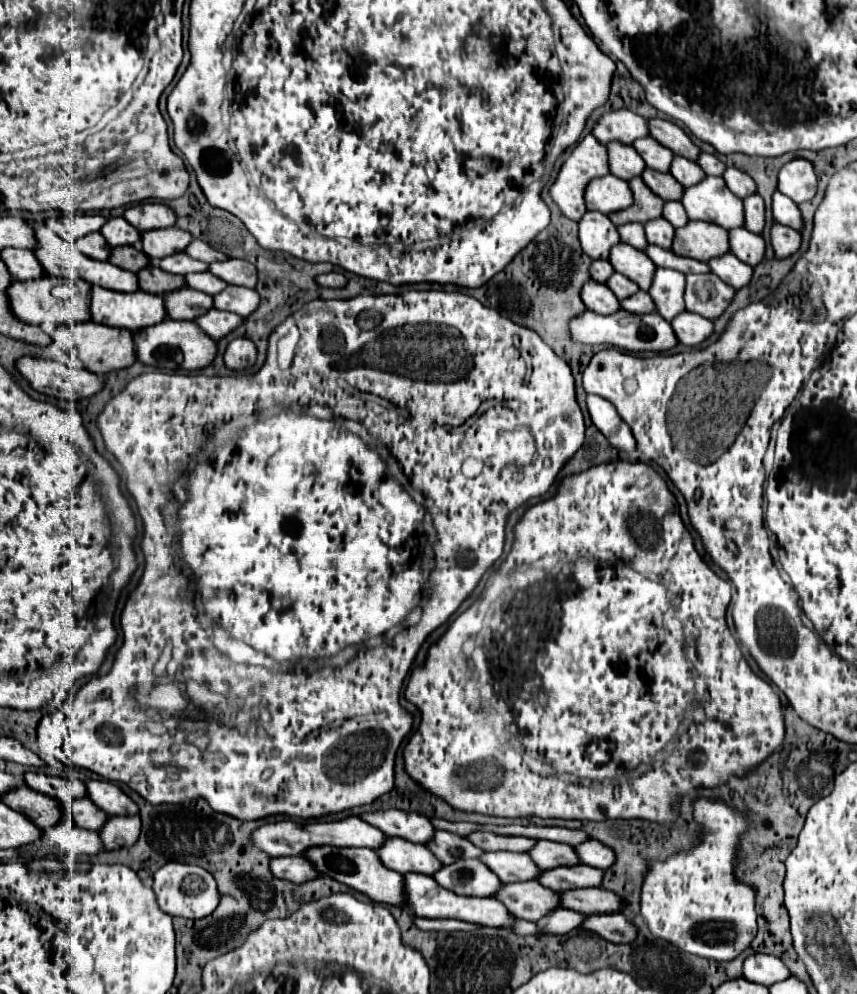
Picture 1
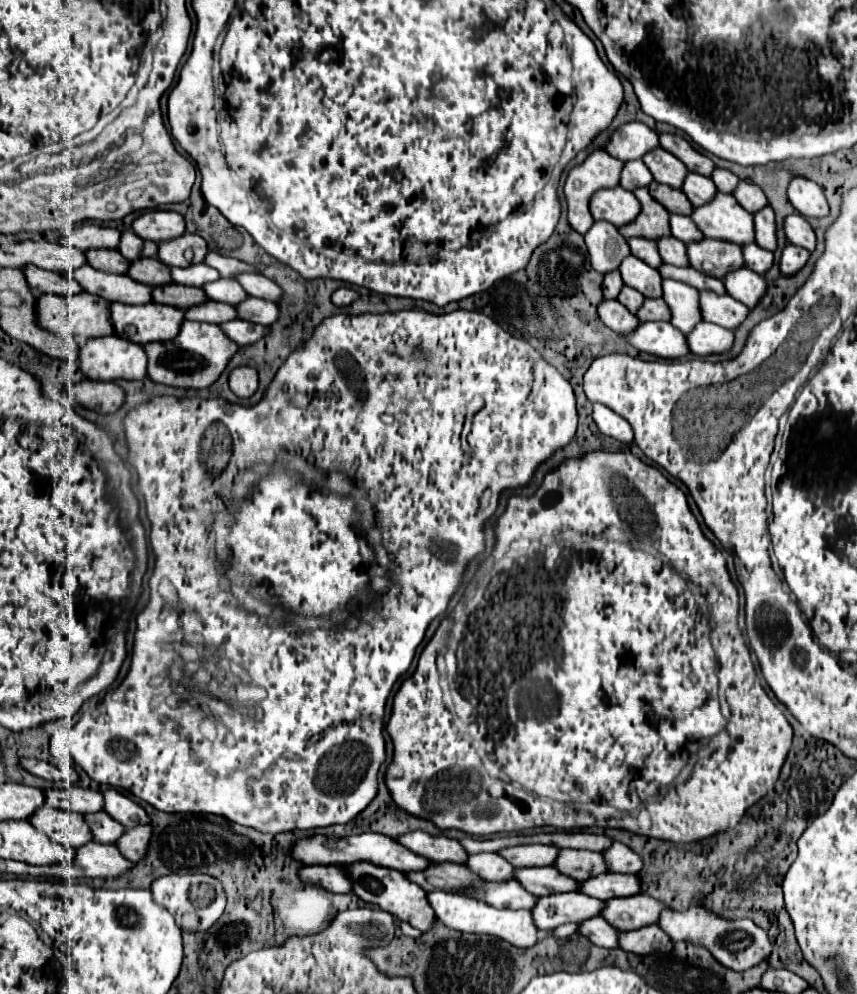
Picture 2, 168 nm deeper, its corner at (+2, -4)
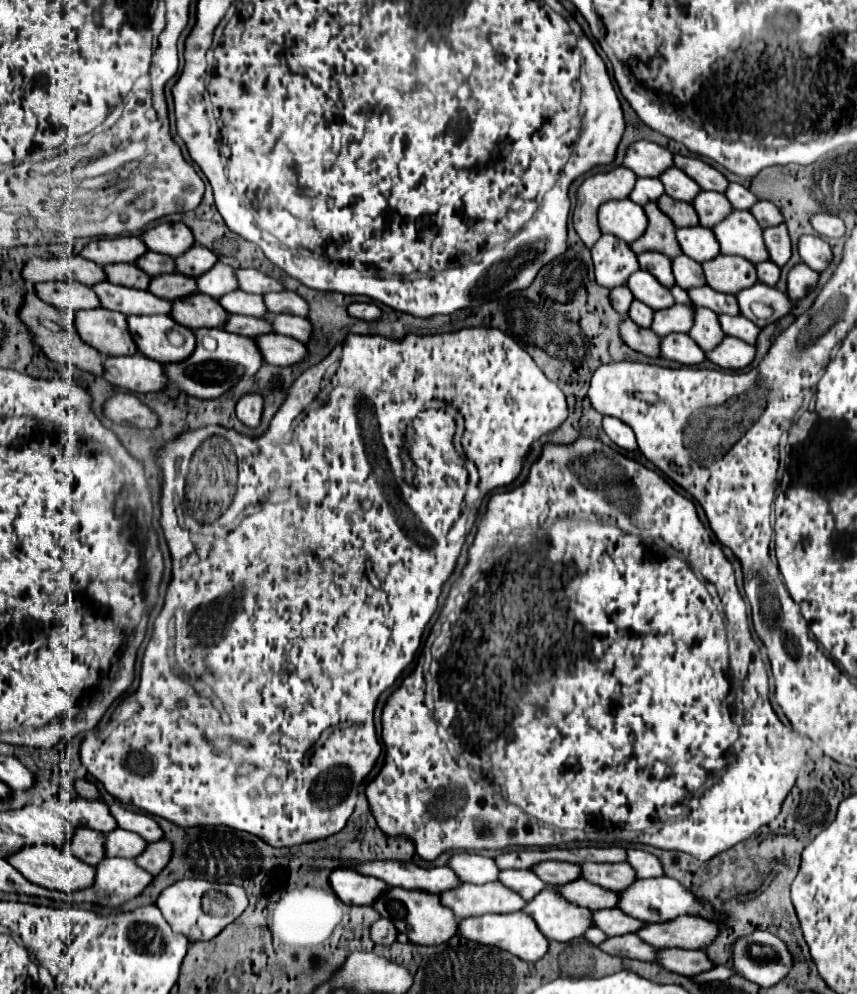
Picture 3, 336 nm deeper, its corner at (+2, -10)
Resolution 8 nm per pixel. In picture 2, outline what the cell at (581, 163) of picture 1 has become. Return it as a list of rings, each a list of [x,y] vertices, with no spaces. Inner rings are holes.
[[[594,150],[588,154],[588,158],[582,164],[576,164],[568,176],[566,176],[566,184],[564,184],[564,196],[566,196],[566,204],[568,204],[568,222],[570,226],[580,232],[586,234],[588,228],[594,224],[594,218],[588,210],[588,202],[592,198],[592,194],[600,188],[614,188],[620,182],[620,170],[622,170],[624,162],[612,158],[610,154],[606,154],[604,150]]]

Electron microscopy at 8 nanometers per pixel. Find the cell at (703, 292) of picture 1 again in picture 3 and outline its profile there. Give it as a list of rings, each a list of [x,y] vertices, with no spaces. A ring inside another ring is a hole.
[[[722,314],[720,316],[720,324],[722,324],[722,330],[728,336],[740,338],[740,340],[744,340],[748,344],[756,344],[756,340],[758,340],[760,328],[756,324],[752,324],[744,316],[726,316],[726,314]]]

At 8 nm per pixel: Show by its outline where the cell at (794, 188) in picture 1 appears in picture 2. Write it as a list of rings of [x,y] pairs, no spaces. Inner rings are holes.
[[[794,176],[790,180],[788,200],[802,216],[820,218],[820,216],[828,214],[828,204],[822,194],[822,188],[804,176]]]

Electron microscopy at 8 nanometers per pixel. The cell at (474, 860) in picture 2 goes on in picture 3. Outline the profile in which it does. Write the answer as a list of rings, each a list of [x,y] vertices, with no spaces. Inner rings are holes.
[[[502,870],[500,882],[518,892],[524,900],[532,900],[532,896],[546,888],[546,884],[532,870]]]

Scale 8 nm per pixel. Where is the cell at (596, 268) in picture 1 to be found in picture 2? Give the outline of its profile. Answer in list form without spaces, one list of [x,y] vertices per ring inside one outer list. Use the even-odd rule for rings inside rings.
[[[612,270],[608,274],[604,274],[604,282],[602,282],[602,292],[604,292],[604,298],[616,298],[620,288],[622,288],[622,278],[620,278],[620,272],[618,270]]]

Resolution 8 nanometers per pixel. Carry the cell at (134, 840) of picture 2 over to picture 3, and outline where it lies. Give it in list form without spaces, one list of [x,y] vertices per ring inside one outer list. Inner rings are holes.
[[[166,838],[148,844],[148,848],[136,858],[136,864],[144,870],[148,870],[150,874],[158,876],[160,870],[164,870],[164,866],[168,864],[168,860],[172,858],[172,844],[168,844]]]

